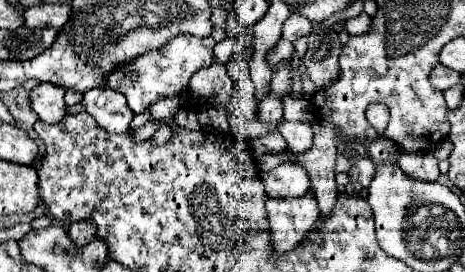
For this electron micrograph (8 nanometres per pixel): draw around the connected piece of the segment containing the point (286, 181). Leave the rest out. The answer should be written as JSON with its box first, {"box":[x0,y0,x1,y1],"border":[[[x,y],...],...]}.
{"box":[261,164,309,198],"border":[[[279,164],[267,174],[261,176],[265,184],[265,192],[271,198],[289,198],[289,196],[303,196],[309,190],[307,172],[293,164]]]}

